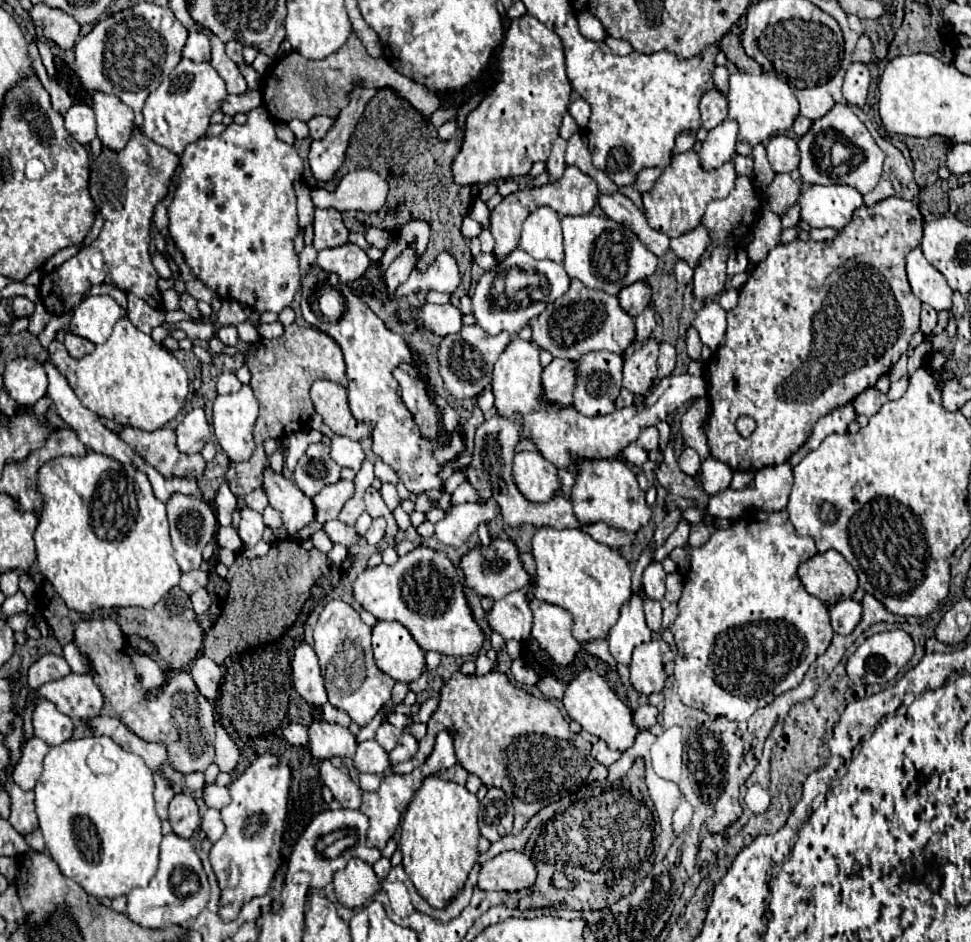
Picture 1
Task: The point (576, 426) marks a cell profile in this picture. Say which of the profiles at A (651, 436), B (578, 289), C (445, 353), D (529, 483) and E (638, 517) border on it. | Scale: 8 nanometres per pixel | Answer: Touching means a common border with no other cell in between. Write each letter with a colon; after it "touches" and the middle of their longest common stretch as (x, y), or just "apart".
A: touches (642, 429)
B: touches (536, 344)
C: touches (497, 360)
D: touches (545, 458)
E: touches (590, 458)

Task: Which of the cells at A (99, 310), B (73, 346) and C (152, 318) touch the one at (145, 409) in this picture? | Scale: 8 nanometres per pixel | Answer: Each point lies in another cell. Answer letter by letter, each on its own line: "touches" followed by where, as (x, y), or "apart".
A: touches (111, 332)
B: touches (74, 357)
C: touches (134, 325)

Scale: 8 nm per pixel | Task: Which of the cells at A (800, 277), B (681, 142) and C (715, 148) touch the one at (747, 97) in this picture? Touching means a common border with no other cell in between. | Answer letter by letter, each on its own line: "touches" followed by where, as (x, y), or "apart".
A: apart
B: apart
C: touches (736, 124)

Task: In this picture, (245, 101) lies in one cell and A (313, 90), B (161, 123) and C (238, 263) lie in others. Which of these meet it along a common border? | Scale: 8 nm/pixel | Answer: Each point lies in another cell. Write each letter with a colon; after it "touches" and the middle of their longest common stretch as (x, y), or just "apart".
A: touches (261, 97)
B: touches (223, 101)
C: touches (254, 108)

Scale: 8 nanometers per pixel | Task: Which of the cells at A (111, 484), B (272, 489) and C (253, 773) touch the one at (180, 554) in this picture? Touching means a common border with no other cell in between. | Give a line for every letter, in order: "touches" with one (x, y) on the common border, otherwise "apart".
A: touches (170, 539)
B: apart
C: apart

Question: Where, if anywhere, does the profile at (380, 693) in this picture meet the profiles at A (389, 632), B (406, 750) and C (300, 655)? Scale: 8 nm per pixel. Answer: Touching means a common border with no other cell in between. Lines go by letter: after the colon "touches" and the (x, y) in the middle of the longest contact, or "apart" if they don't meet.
A: touches (375, 659)
B: apart
C: touches (325, 688)

